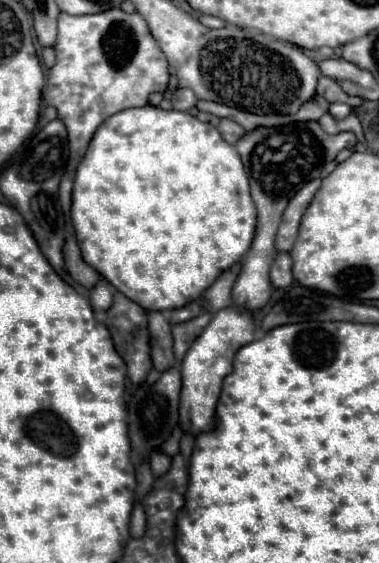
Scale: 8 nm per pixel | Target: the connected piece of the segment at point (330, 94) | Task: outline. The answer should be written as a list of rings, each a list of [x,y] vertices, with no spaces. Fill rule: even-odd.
[[[319,77],[317,93],[323,95],[329,103],[333,103],[333,101],[347,101],[349,99],[349,95],[345,95],[343,89],[331,77]]]

